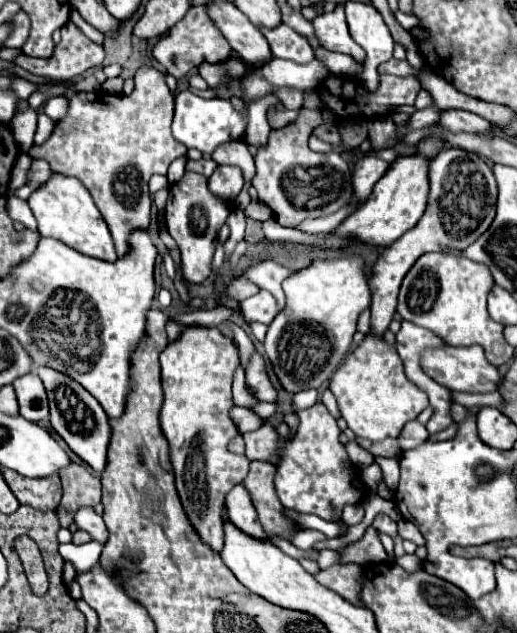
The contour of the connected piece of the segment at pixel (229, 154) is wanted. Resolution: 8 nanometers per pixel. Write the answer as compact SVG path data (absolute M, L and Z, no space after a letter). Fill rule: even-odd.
M235 141L231 145L221 145L221 149L215 149L212 158L220 164L236 165L242 169L243 174L248 174L248 180L252 180L256 173L254 158L245 143Z

